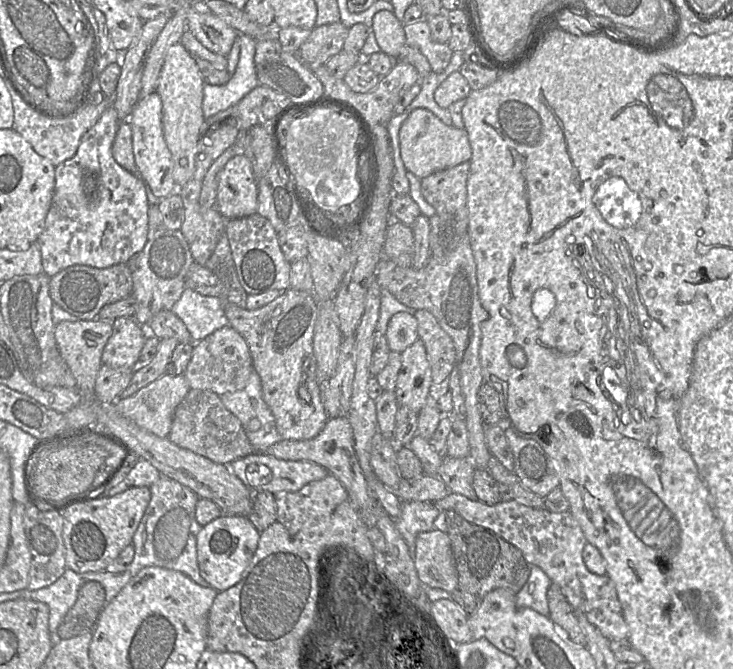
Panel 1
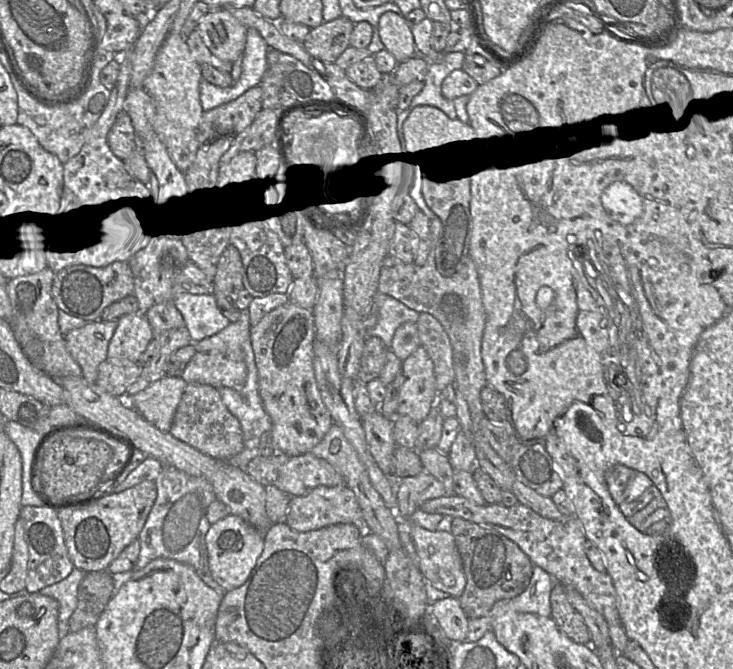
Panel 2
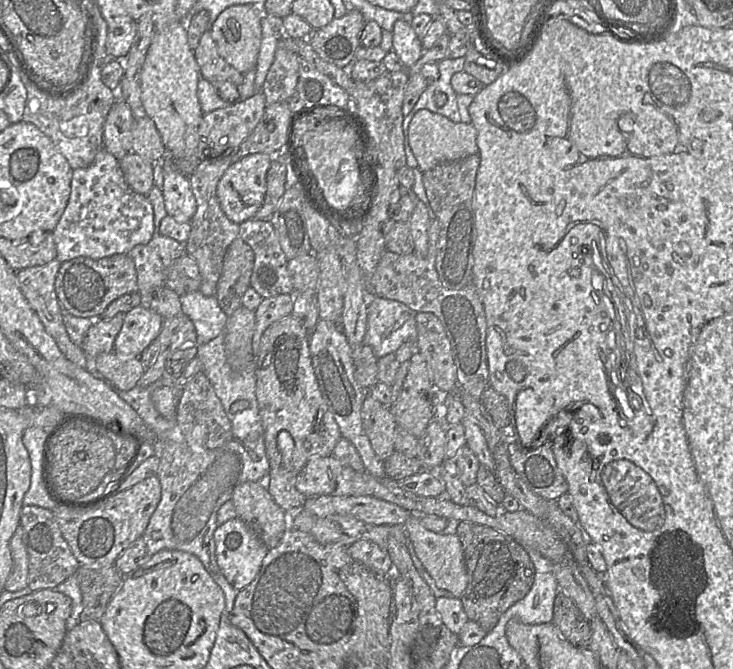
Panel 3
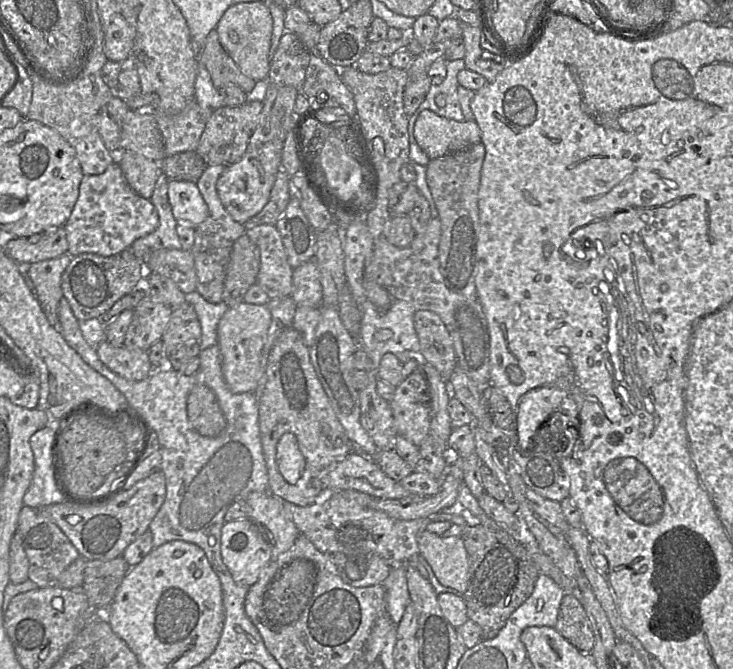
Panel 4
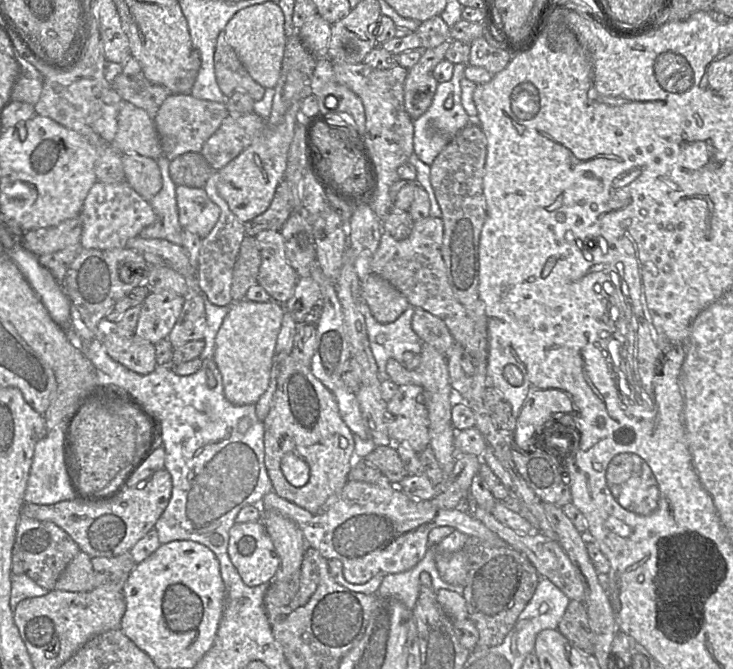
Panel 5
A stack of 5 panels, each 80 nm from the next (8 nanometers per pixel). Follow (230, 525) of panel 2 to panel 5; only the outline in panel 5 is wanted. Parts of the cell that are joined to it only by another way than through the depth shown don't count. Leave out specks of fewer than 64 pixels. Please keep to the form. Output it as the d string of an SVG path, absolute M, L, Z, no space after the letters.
M260 521L235 523L229 531L229 558L244 584L255 587L270 583L280 560Z

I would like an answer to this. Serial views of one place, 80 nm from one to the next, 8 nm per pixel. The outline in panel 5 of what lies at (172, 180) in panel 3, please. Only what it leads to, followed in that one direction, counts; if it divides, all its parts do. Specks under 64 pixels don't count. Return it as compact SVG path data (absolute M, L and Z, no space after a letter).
M176 186L179 222L187 230L204 238L215 226L220 208L210 200L203 188Z

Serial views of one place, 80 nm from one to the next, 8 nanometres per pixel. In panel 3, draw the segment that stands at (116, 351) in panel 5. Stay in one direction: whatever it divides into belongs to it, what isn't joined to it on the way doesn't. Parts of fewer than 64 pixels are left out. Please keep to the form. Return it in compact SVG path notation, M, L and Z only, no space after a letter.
M114 351L101 353L96 359L96 370L117 391L134 388L145 372L139 357L120 356Z

